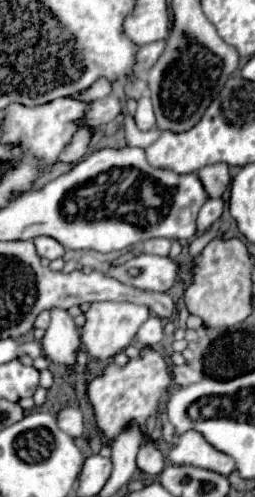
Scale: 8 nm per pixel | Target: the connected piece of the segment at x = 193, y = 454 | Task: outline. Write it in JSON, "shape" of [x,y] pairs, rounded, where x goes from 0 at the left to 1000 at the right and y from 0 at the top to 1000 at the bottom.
{"shape":[[[725,869],[702,889],[671,901],[655,922],[678,934],[733,934],[733,938],[773,938],[804,942],[875,958],[898,958],[922,946],[922,934],[898,918],[875,909],[851,909],[780,869]]]}

